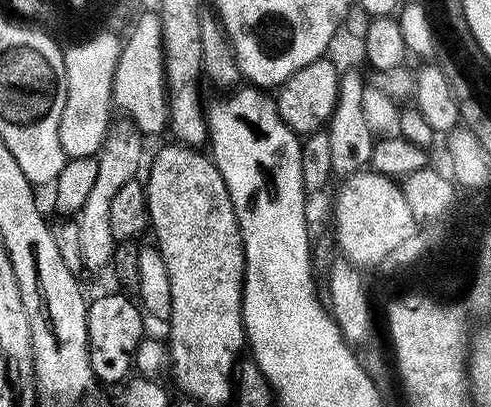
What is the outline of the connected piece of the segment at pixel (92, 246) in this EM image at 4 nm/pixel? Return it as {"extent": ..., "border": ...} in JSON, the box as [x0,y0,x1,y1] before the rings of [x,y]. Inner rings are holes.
{"extent":[75,118,144,270],"border":[[[118,118],[110,123],[104,143],[97,154],[97,171],[95,184],[91,184],[91,192],[83,200],[83,208],[77,211],[75,221],[79,228],[79,248],[84,269],[101,270],[110,265],[114,241],[111,236],[111,200],[123,184],[134,181],[138,177],[137,168],[143,158],[144,137],[132,119]]]}

